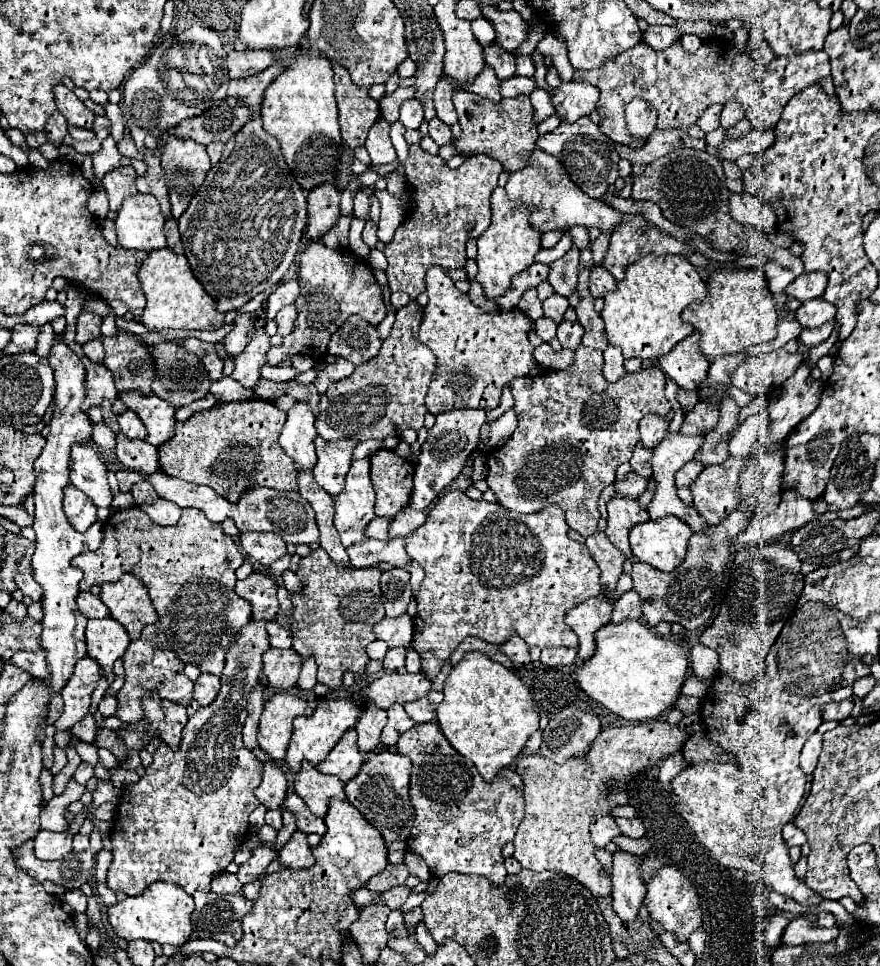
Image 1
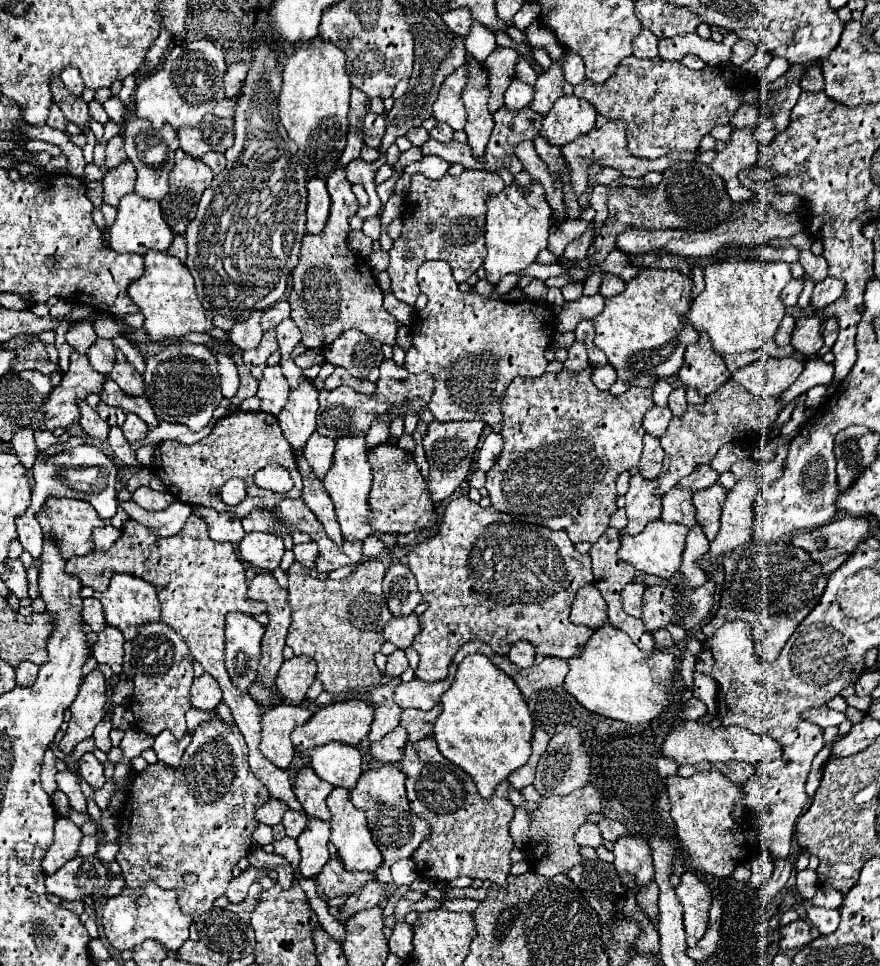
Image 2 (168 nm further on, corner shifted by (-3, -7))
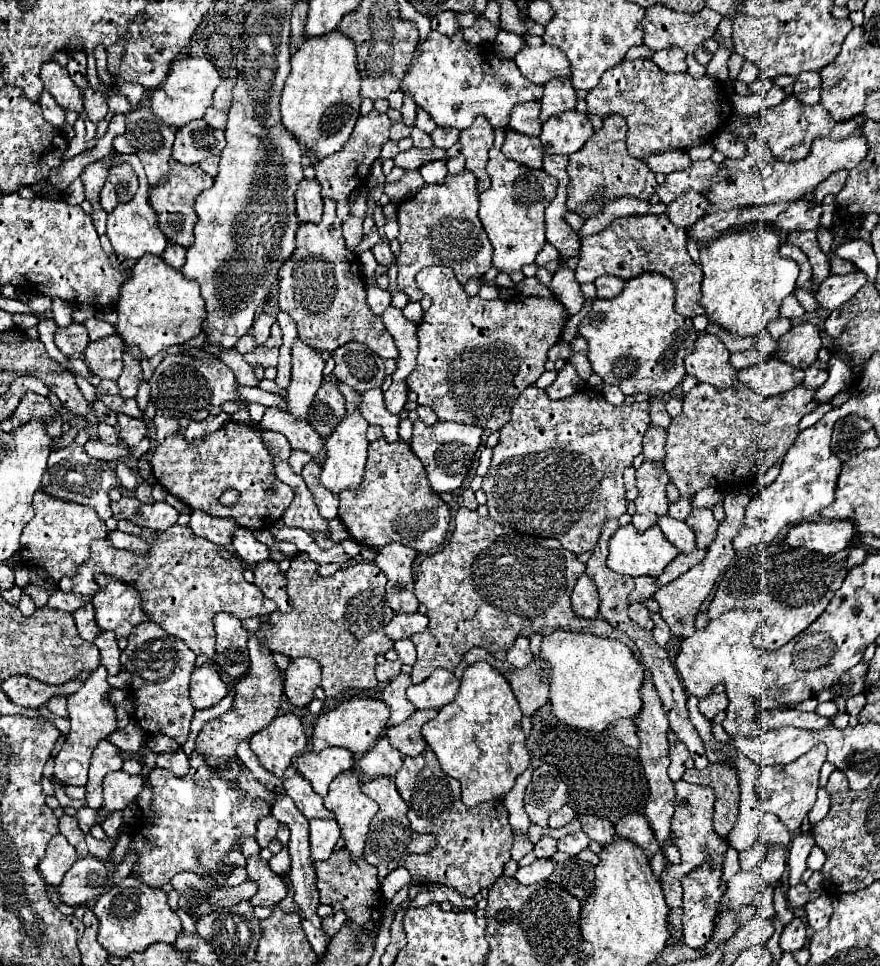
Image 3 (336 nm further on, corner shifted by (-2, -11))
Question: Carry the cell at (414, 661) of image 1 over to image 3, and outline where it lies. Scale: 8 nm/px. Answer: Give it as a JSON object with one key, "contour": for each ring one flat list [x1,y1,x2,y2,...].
{"contour":[[407,638,397,640,393,648,397,650,397,654,399,654,399,658,401,658,403,664,409,664,409,666,415,664,415,646,413,646,411,640,407,640]]}

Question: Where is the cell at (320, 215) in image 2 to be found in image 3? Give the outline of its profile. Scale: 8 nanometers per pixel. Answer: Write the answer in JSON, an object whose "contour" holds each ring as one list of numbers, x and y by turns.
{"contour":[[303,178,295,192,295,214,301,222,319,222,323,212,321,186,315,180]]}

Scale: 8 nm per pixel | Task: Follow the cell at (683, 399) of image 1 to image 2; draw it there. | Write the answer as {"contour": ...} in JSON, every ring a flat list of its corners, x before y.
{"contour":[[676,388,668,400,668,408,672,410,672,416,682,416,686,412,686,406,688,406,686,388]]}

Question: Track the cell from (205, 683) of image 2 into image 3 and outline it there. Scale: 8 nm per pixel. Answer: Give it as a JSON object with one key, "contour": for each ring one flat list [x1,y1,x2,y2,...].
{"contour":[[205,662,203,666,195,666,189,692,195,710,205,710,219,704,227,696,227,686,217,668,211,662]]}

